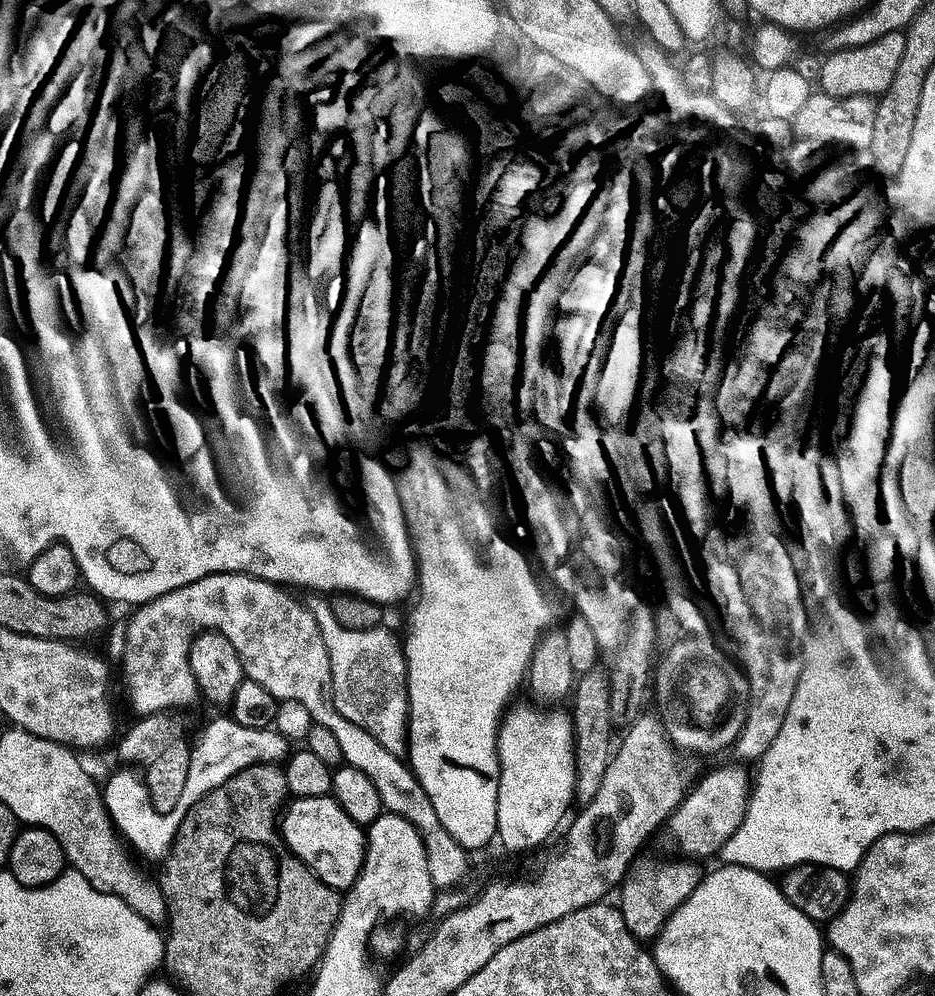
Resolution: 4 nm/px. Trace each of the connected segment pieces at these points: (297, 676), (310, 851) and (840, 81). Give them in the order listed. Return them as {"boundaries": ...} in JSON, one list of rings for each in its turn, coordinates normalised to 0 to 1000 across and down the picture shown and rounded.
{"boundaries":[[[[243,574],[221,578],[195,592],[186,592],[173,600],[149,607],[142,613],[145,615],[137,627],[137,640],[133,643],[133,687],[137,690],[137,703],[147,715],[145,719],[153,721],[170,715],[183,716],[201,711],[205,703],[213,702],[212,687],[201,667],[201,654],[214,636],[232,635],[242,640],[246,649],[250,649],[264,682],[279,687],[296,705],[313,703],[322,706],[333,717],[335,728],[345,728],[349,721],[344,719],[347,713],[342,706],[347,699],[349,703],[348,684],[355,680],[355,667],[342,631],[338,628],[337,617],[333,613],[328,614],[323,607],[316,606],[307,596],[307,593],[287,582],[264,578],[262,574]]],[[[354,798],[344,801],[313,802],[311,806],[312,808],[304,815],[304,824],[299,827],[299,833],[297,829],[297,835],[305,851],[321,862],[322,867],[326,867],[338,880],[345,880],[343,886],[359,896],[366,898],[378,892],[381,888],[382,877],[380,874],[370,876],[370,869],[376,867],[381,871],[388,867],[391,846],[390,832],[386,828],[380,827],[370,817],[370,813],[366,813],[364,806]]],[[[966,31],[948,34],[921,48],[889,53],[877,72],[876,91],[880,95],[891,96],[893,100],[908,100],[919,96],[942,98],[952,90],[952,86],[956,86],[956,78],[960,78],[965,54],[969,54],[969,35]]]]}

